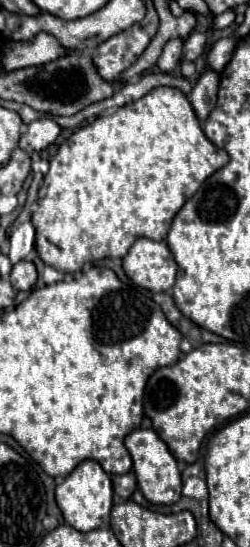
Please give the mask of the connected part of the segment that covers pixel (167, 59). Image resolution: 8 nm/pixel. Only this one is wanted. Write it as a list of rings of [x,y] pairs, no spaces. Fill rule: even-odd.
[[[171,39],[163,47],[163,53],[161,53],[159,61],[157,61],[157,67],[161,71],[169,73],[179,65],[179,61],[181,61],[181,39]]]

